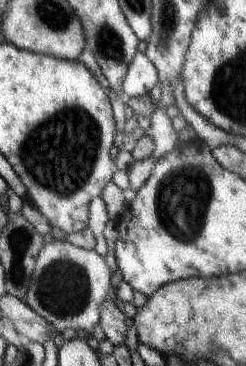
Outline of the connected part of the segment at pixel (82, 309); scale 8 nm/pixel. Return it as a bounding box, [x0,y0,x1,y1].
[25,238,113,333]

